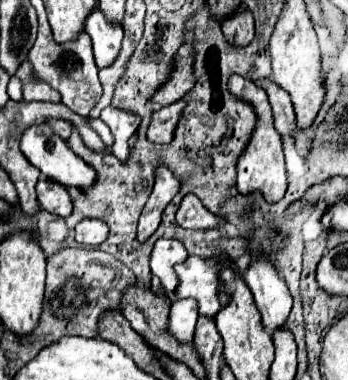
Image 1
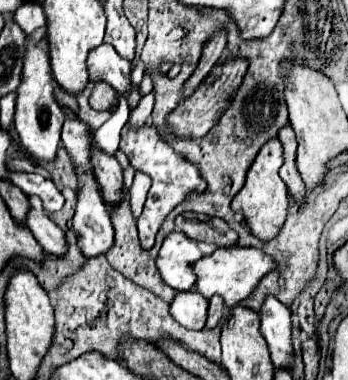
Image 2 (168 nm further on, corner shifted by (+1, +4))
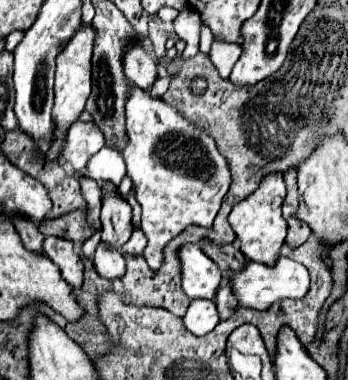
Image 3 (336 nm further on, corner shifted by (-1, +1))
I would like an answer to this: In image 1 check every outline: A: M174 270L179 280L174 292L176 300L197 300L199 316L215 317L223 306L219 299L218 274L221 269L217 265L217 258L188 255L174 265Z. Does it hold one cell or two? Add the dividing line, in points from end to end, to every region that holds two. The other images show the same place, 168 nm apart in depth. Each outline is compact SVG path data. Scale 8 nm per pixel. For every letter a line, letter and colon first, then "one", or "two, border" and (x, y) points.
A: one

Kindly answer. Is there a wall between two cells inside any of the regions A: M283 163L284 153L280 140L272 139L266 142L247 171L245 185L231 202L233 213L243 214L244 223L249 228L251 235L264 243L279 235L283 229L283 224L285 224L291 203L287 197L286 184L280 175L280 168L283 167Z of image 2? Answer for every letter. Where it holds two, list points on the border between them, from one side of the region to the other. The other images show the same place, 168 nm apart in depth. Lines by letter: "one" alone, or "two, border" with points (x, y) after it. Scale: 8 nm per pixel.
A: one

